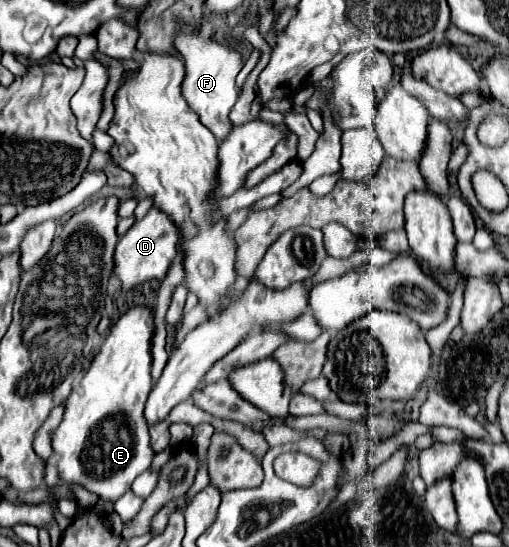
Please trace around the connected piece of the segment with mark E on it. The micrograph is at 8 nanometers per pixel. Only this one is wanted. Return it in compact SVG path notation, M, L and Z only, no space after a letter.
M132 306L128 308L112 326L106 336L100 352L94 356L90 370L82 378L80 390L72 392L66 400L66 414L60 422L58 430L52 436L52 448L60 456L60 476L62 482L76 482L90 492L98 494L104 500L118 500L124 492L130 490L136 476L146 472L152 464L156 452L150 446L150 432L144 418L146 396L152 390L152 338L154 338L154 312L148 306Z

